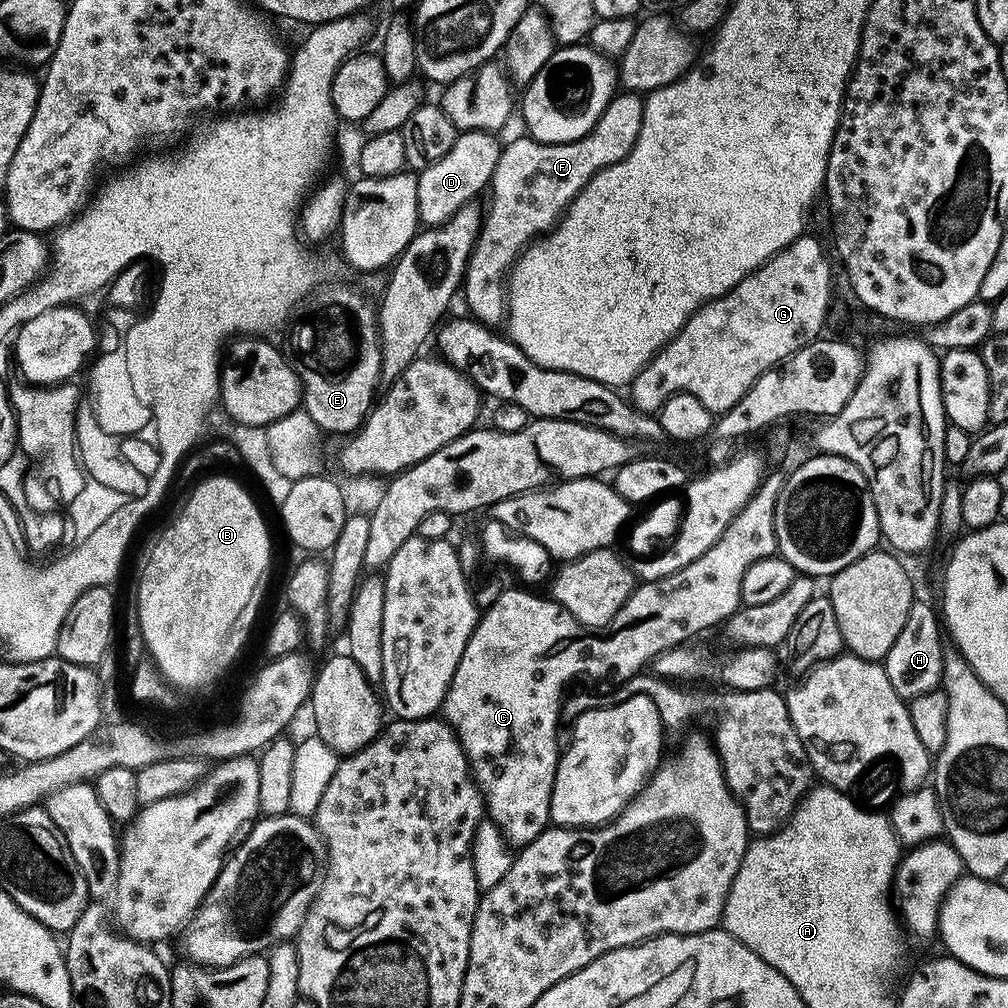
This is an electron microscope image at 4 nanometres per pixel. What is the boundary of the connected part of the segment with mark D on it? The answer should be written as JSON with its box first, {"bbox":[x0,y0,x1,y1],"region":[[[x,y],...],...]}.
{"bbox":[417,132,502,226],"region":[[[460,132],[440,158],[418,172],[417,202],[419,223],[424,226],[445,224],[462,206],[473,203],[480,191],[492,182],[502,144],[491,132]]]}

